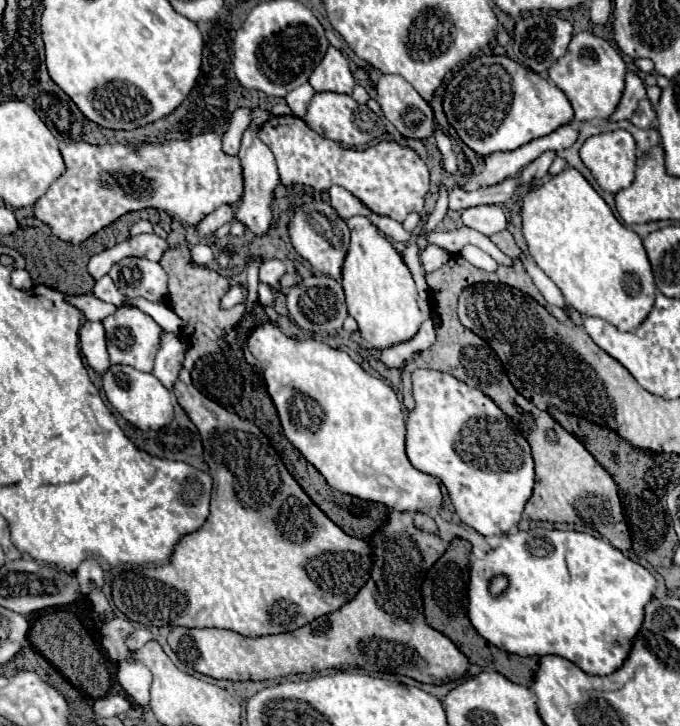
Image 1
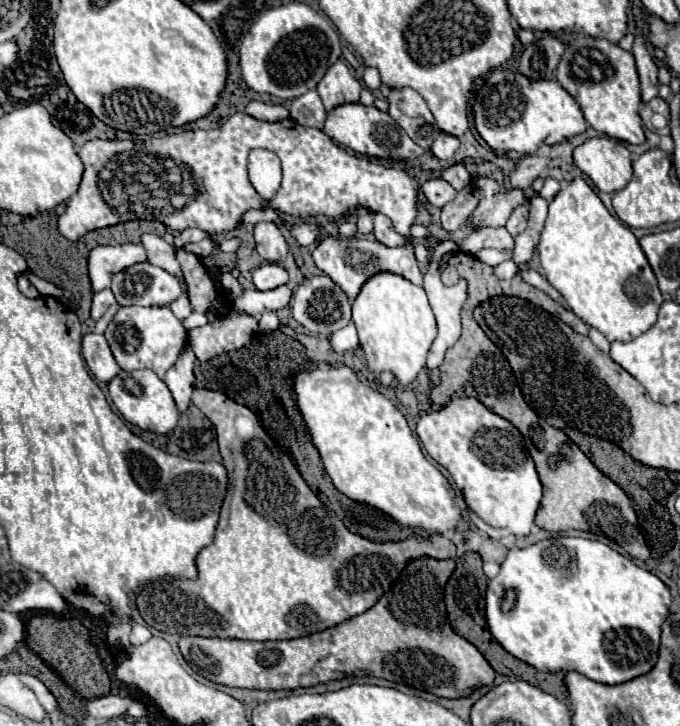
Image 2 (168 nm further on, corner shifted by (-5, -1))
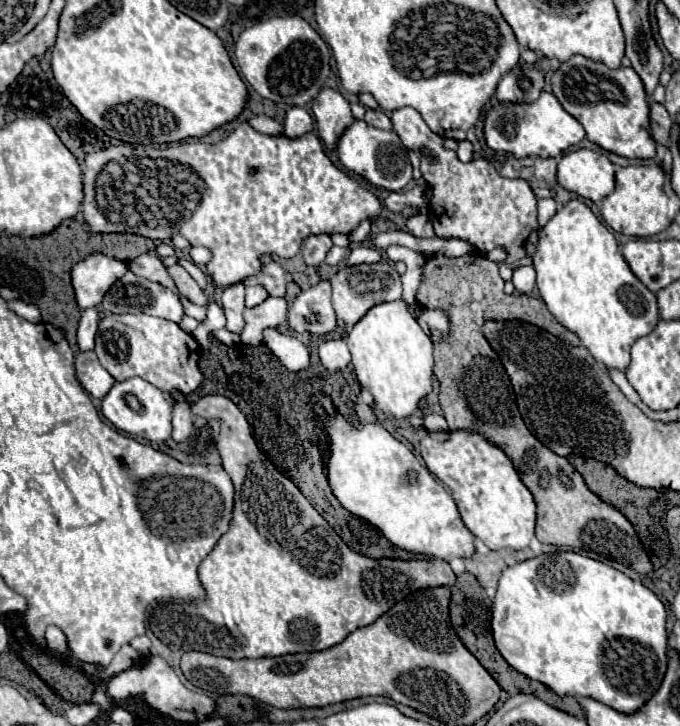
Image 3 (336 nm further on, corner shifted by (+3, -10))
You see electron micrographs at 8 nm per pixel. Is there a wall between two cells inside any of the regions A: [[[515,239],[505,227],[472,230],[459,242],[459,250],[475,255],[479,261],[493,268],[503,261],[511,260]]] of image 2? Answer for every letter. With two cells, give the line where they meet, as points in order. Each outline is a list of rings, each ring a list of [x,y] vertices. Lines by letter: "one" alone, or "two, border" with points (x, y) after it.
A: two, border (512, 250), (501, 251), (498, 248), (483, 247), (475, 254)

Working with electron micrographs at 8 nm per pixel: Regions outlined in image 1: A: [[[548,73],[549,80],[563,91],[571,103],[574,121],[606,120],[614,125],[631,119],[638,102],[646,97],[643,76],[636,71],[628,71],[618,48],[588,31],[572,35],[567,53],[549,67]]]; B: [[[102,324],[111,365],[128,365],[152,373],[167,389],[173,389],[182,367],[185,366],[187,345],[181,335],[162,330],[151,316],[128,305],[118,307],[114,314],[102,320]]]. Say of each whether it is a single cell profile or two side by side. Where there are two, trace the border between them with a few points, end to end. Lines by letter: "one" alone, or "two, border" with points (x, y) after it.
A: two, border (628, 71), (625, 74), (621, 95), (608, 120)
B: two, border (162, 330), (153, 358), (152, 372)

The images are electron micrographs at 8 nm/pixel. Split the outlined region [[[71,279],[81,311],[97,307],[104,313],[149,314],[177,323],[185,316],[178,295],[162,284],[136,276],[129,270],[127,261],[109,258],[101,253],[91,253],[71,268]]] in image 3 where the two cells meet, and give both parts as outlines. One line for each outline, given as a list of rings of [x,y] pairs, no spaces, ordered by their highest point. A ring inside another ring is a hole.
[[[91,253],[71,268],[72,286],[81,311],[100,308],[110,286],[126,274],[127,261],[109,258],[101,253]]]
[[[129,269],[122,278],[116,280],[110,286],[110,289],[102,299],[100,310],[104,313],[112,314],[149,314],[150,316],[164,318],[164,320],[177,323],[185,316],[184,308],[178,299],[178,295],[162,286],[162,284],[136,276]]]

